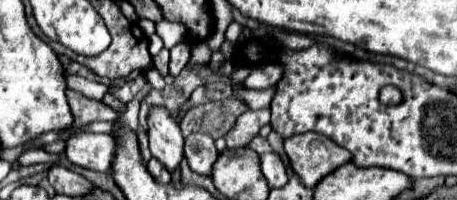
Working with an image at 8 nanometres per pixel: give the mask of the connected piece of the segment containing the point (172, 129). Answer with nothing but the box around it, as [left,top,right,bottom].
[147,108,183,174]

